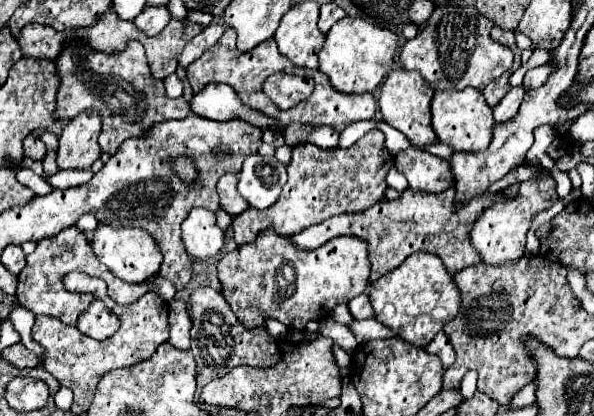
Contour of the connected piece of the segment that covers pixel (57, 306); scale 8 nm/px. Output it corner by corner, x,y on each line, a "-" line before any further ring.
70,227
70,229
64,229
60,233
56,233
54,237
48,237
48,239
42,239
38,241
38,247
34,253
30,253
26,257
26,267
24,271
18,275
18,291
16,291
16,299
22,307
26,307
28,311
32,311
34,315
50,315
50,317
58,317
62,323
66,325
76,325
76,319
78,315
84,311
84,307
88,307
88,303
92,301
92,295
86,295
86,293
70,293
70,291
64,291
64,285
62,285
62,277
68,273
68,271
82,271
86,275
92,275
92,277
100,277
106,281
108,285
108,295
120,303
120,305
126,305
126,303
134,303
138,301
142,295
154,291
158,293
164,301
170,301
176,293
174,285
156,275
152,279
148,279
144,283
144,287
134,287
130,283
124,283
120,281
118,277
114,277
94,255
92,247
90,247
90,241
86,239
86,235
78,229
78,227

